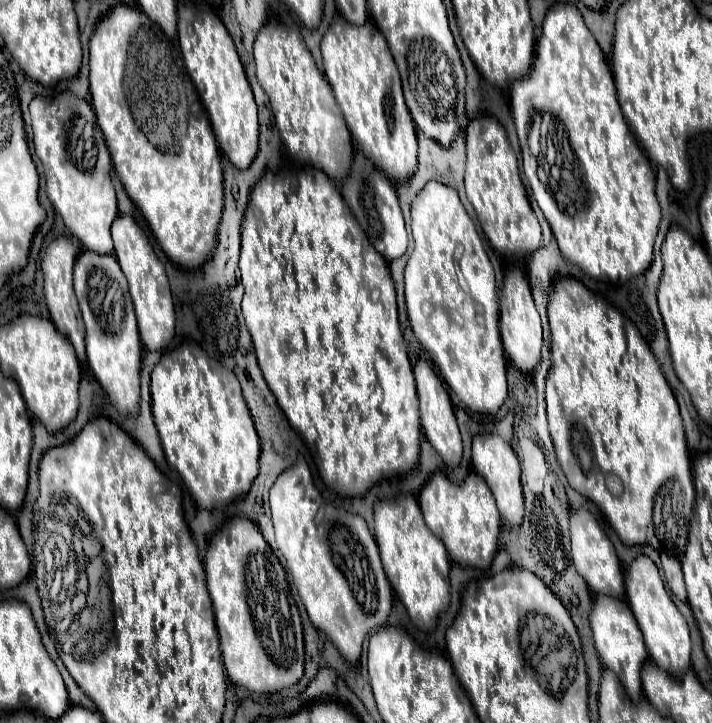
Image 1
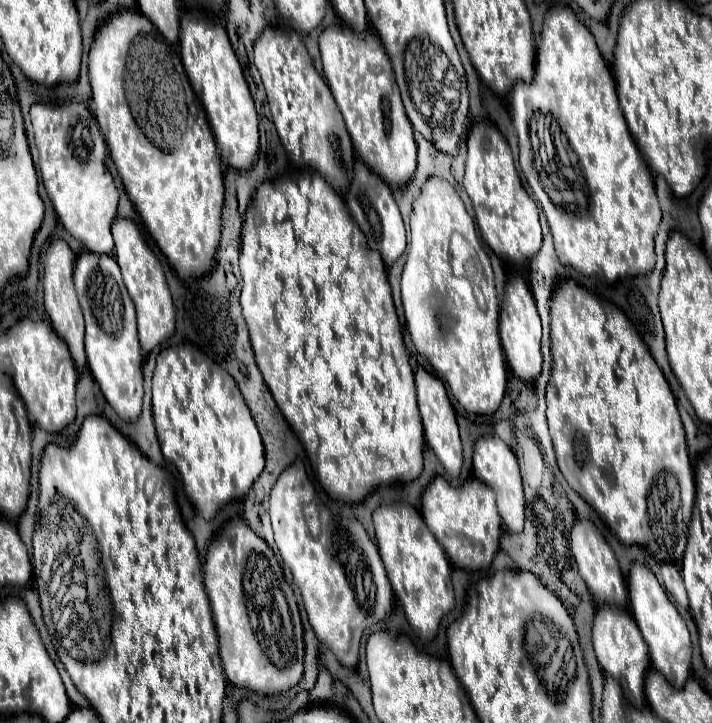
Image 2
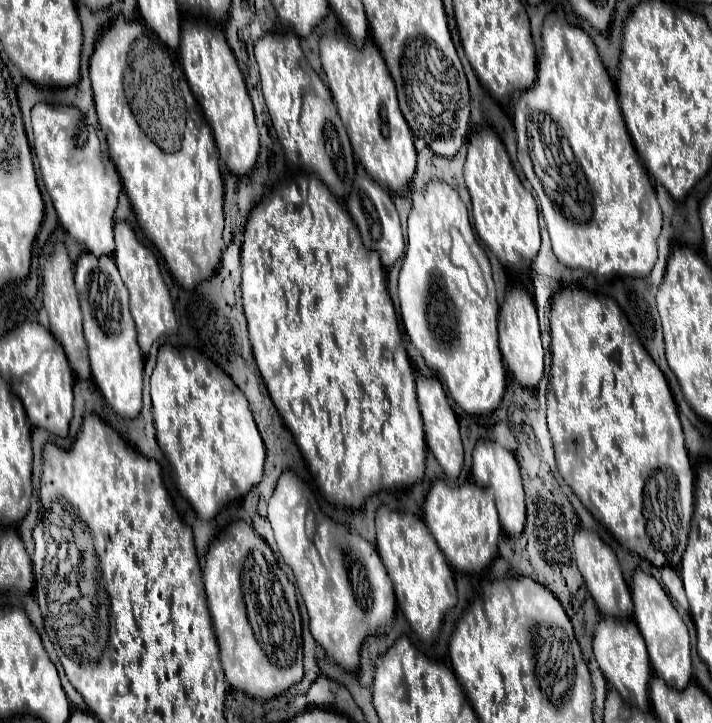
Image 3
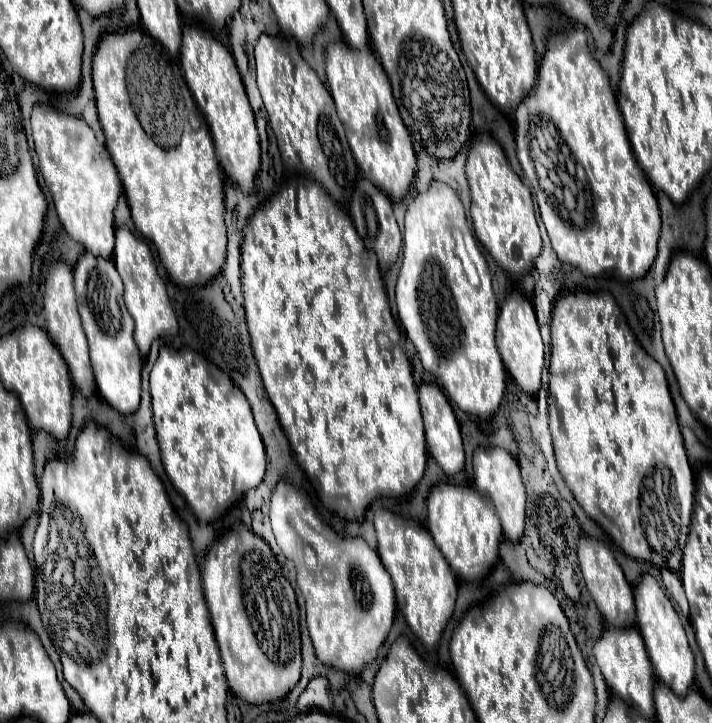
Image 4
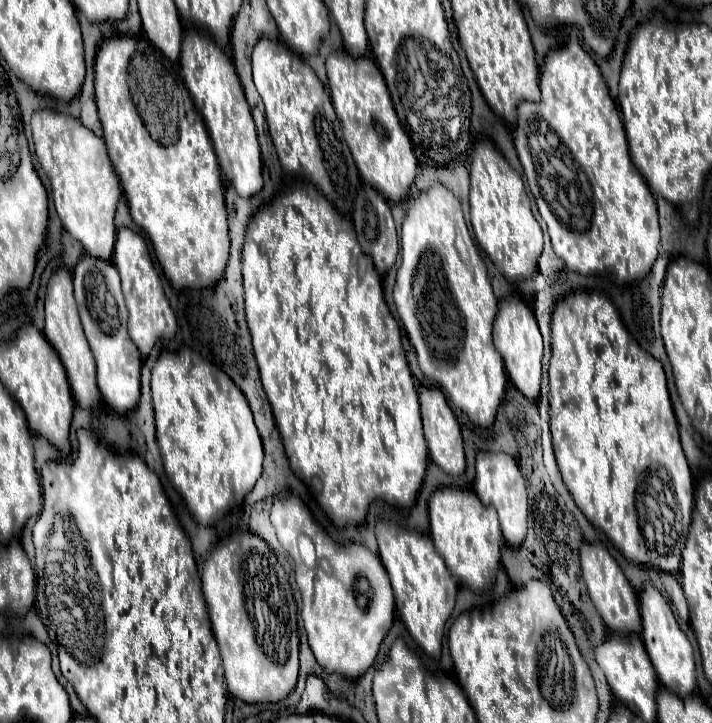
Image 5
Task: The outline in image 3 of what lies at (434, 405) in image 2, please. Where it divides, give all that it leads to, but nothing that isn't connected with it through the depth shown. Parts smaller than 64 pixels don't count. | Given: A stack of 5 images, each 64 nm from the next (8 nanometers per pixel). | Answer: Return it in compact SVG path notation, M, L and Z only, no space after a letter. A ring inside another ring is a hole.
M420 376L416 382L416 392L418 392L418 402L420 402L420 412L424 418L424 432L426 432L426 444L428 450L436 456L438 464L444 468L446 476L450 478L458 478L462 464L464 464L464 450L462 450L462 440L460 440L460 432L458 432L458 420L448 404L446 392L440 384L440 380L436 378L424 378Z

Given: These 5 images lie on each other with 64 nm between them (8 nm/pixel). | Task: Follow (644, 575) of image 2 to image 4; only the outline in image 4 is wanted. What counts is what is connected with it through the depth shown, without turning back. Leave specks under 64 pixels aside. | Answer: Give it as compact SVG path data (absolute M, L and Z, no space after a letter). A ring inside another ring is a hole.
M650 574L640 578L638 586L634 588L634 598L636 598L636 612L638 612L636 626L640 626L640 634L644 638L648 656L652 660L656 678L660 682L668 684L672 688L672 692L676 692L678 696L686 696L688 688L694 682L694 654L690 650L686 632L680 624L680 618L678 618L672 602L668 600L668 596L660 588L660 584Z

